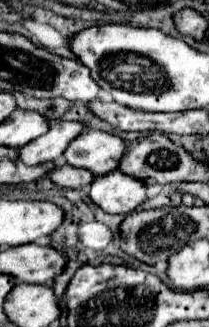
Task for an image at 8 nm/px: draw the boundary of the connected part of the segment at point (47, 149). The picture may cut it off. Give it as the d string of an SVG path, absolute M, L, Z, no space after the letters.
M57 122L47 134L39 136L39 140L25 144L19 152L19 158L25 164L57 162L61 160L67 146L83 132L87 132L87 126L83 122Z

